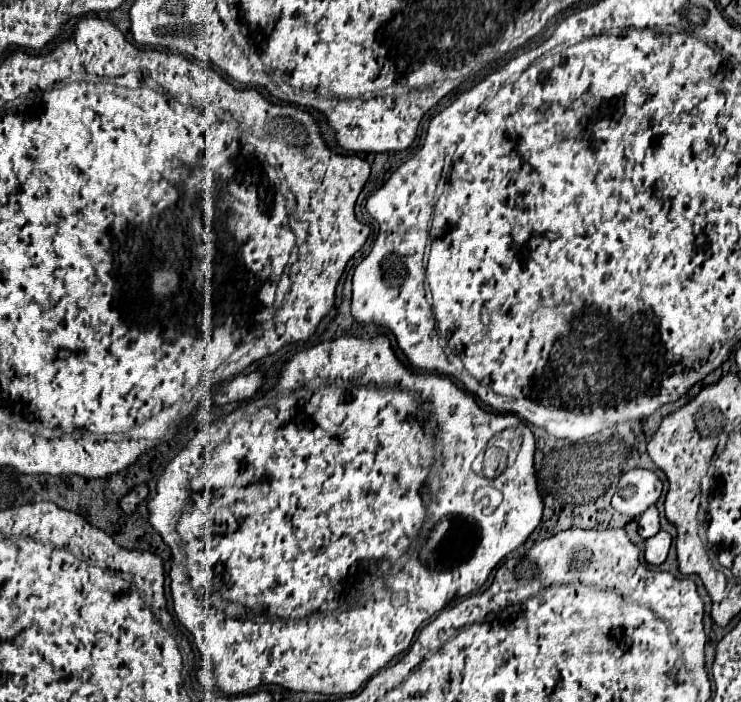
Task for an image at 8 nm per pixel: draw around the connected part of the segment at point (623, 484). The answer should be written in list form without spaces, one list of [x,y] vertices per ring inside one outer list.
[[[630,469],[620,477],[618,489],[612,497],[612,507],[630,517],[640,517],[644,509],[654,505],[662,493],[662,481],[654,471]]]

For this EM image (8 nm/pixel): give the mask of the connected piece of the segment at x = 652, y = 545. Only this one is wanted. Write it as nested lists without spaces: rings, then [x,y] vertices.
[[[660,531],[652,539],[648,539],[646,541],[646,549],[644,549],[646,563],[662,565],[666,555],[668,555],[668,551],[670,551],[670,543],[672,543],[672,537],[666,531]]]

